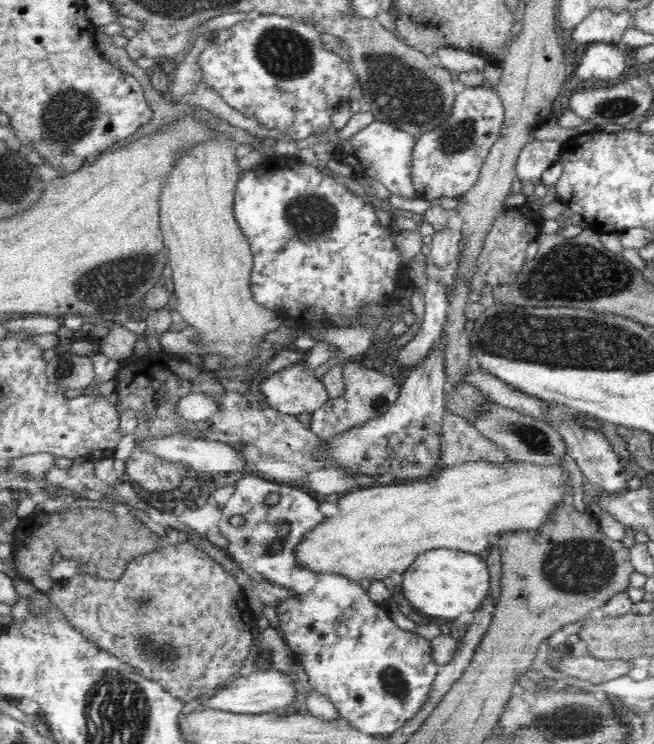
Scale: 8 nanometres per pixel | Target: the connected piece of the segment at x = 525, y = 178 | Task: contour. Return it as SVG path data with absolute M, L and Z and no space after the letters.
M533 140L528 142L520 152L515 163L515 183L533 183L540 180L543 172L553 166L559 158L559 143L541 142Z

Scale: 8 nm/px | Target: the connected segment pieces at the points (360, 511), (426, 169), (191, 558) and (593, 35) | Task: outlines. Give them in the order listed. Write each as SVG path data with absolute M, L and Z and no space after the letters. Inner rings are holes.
M468 461L457 467L442 467L434 475L417 481L352 490L340 496L336 503L337 513L324 516L320 524L304 532L294 550L296 572L304 567L315 573L342 575L354 583L365 578L369 582L382 582L394 572L403 574L419 554L428 550L449 548L482 555L495 542L498 532L540 528L552 514L552 508L556 508L556 502L571 496L564 495L564 486L569 481L564 467L540 467L522 461L503 465Z
M490 86L467 87L459 93L452 104L453 109L449 113L448 119L437 126L424 132L417 139L412 150L411 176L413 187L416 190L417 199L433 201L446 197L454 199L469 192L479 179L482 167L494 144L499 140L505 119L505 108L501 101L501 96Z
M185 539L136 556L128 562L118 580L106 580L80 572L72 578L53 581L47 594L51 604L76 633L110 656L130 664L140 676L150 678L186 703L218 689L220 684L230 680L240 670L242 662L250 654L254 641L252 630L257 626L236 576L197 544ZM172 672L176 672L176 678L168 676Z
M594 9L570 32L568 41L581 46L590 42L616 45L622 38L622 32L632 25L633 16L630 13L630 11L614 13L610 9Z

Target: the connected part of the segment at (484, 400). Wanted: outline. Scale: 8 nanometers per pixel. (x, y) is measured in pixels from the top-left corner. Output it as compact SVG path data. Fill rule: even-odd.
M466 382L458 385L452 394L446 394L446 396L447 410L464 417L470 424L487 413L492 404L492 399L484 395L480 388ZM480 411L482 414L479 414Z

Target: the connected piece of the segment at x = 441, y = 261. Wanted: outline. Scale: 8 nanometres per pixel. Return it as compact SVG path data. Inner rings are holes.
M456 228L444 229L433 234L429 247L429 261L438 268L446 268L460 256L462 233Z

